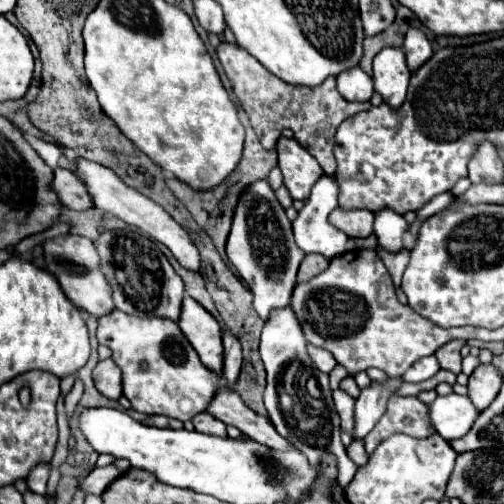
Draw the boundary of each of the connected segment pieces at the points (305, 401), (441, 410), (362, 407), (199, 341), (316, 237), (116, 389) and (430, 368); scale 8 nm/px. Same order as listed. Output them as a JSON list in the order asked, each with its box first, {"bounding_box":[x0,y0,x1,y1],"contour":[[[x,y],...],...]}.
[{"bounding_box":[261,309,357,489],"contour":[[[277,309],[273,317],[263,327],[261,333],[261,359],[267,371],[267,387],[265,387],[265,407],[269,413],[269,421],[277,429],[281,437],[285,437],[293,447],[303,451],[313,465],[321,461],[325,453],[335,455],[339,465],[339,485],[345,489],[355,473],[357,465],[347,457],[341,437],[339,437],[339,417],[333,409],[331,389],[329,389],[329,375],[321,373],[309,361],[305,353],[307,341],[301,333],[301,325],[293,319],[293,309]]]},{"bounding_box":[429,393,479,441],"contour":[[[451,393],[429,403],[429,423],[447,441],[463,437],[471,429],[477,415],[479,411],[473,409],[469,397],[463,395]]]},{"bounding_box":[353,379,401,439],"contour":[[[387,379],[387,383],[371,383],[369,389],[363,389],[355,403],[355,429],[353,439],[365,439],[369,431],[385,413],[387,399],[393,395],[393,389],[401,385],[401,379]]]},{"bounding_box":[179,297,223,375],"contour":[[[183,297],[179,327],[199,353],[205,367],[217,371],[221,375],[223,361],[223,343],[221,343],[221,327],[211,313],[207,313],[195,299]]]},{"bounding_box":[293,175,349,259],"contour":[[[323,175],[317,185],[311,189],[311,197],[305,201],[305,207],[299,211],[297,219],[293,221],[293,235],[295,235],[295,243],[297,247],[303,251],[303,253],[319,253],[319,255],[325,255],[329,259],[345,253],[345,241],[349,237],[345,237],[345,233],[341,233],[339,229],[333,229],[327,221],[329,213],[337,207],[337,183]]]},{"bounding_box":[93,359,121,399],"contour":[[[113,359],[99,361],[97,367],[93,369],[93,379],[95,379],[95,387],[101,395],[105,395],[109,399],[121,397],[121,369],[115,365]]]},{"bounding_box":[401,357,439,383],"contour":[[[423,357],[421,361],[415,361],[415,363],[405,371],[405,375],[403,375],[401,379],[403,379],[403,381],[409,381],[409,383],[421,383],[421,381],[425,381],[425,379],[431,379],[437,371],[439,371],[437,359],[435,359],[435,357]]]}]

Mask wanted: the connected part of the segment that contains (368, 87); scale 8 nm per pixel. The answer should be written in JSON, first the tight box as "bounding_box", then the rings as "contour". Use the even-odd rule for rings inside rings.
{"bounding_box":[337,69,373,101],"contour":[[[349,69],[337,77],[337,91],[345,101],[371,101],[373,79],[363,69]]]}

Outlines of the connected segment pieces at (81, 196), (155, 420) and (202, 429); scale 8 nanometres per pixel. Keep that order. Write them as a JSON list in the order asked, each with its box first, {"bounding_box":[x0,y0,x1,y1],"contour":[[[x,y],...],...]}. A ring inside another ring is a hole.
[{"bounding_box":[53,169,93,211],"contour":[[[55,169],[53,189],[59,193],[59,199],[67,209],[87,211],[93,207],[93,197],[87,193],[87,187],[69,169]]]},{"bounding_box":[145,415,183,429],"contour":[[[153,415],[153,417],[147,417],[147,419],[145,419],[145,425],[151,425],[151,427],[161,427],[161,429],[183,429],[183,423],[181,423],[181,421],[171,419],[171,417],[163,417],[163,415]]]},{"bounding_box":[193,413,227,437],"contour":[[[201,413],[197,417],[193,417],[193,425],[195,425],[195,431],[199,433],[209,433],[209,435],[217,435],[217,437],[227,437],[227,431],[225,431],[225,423],[223,421],[217,421],[213,415],[209,413]]]}]

